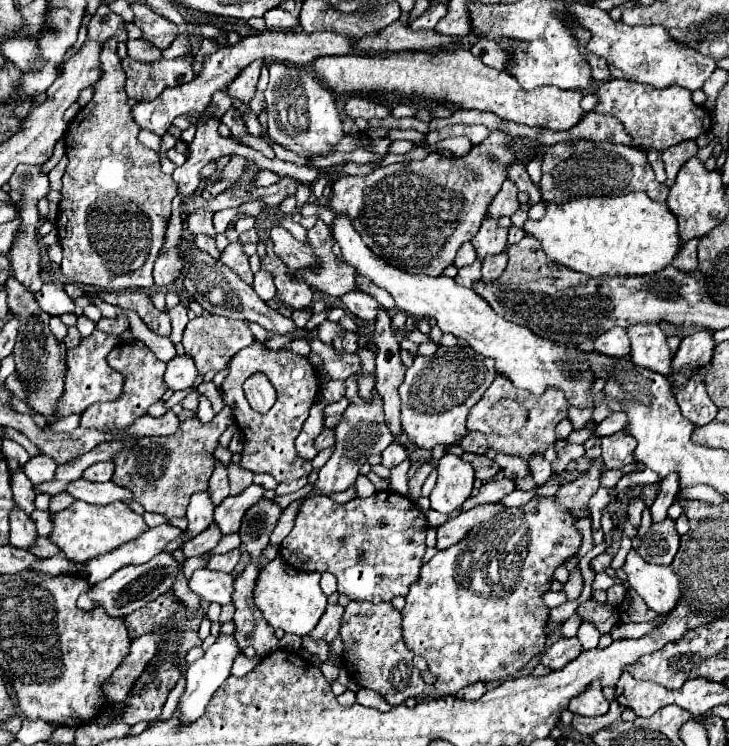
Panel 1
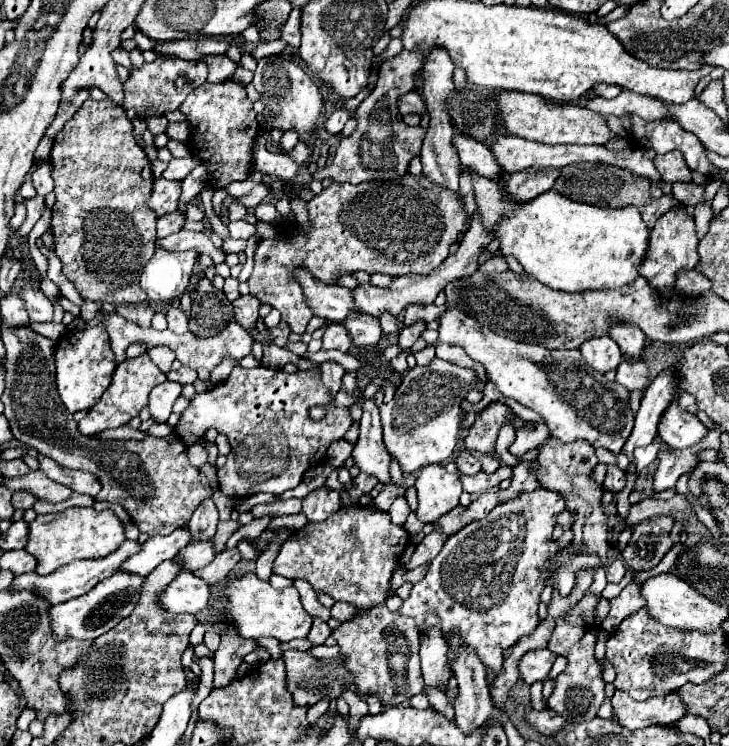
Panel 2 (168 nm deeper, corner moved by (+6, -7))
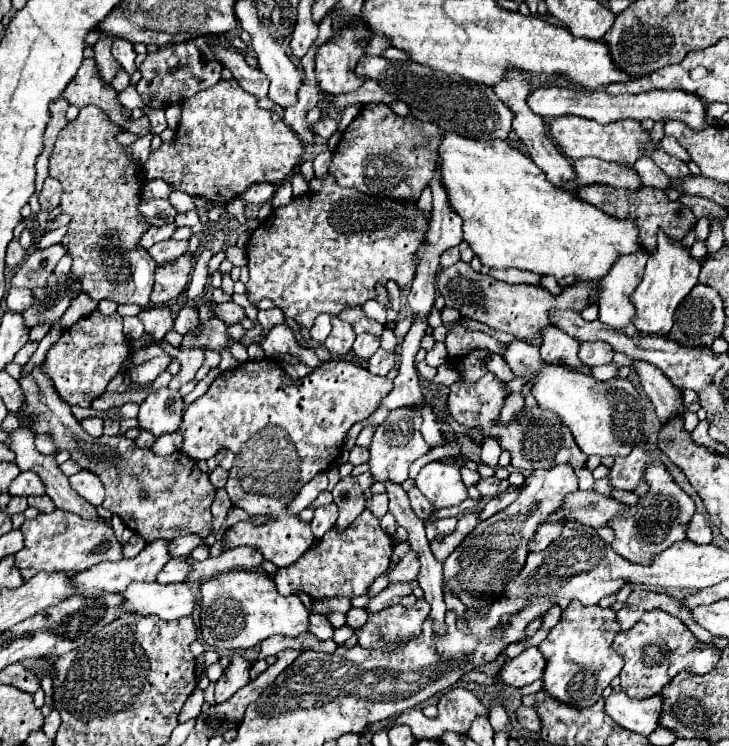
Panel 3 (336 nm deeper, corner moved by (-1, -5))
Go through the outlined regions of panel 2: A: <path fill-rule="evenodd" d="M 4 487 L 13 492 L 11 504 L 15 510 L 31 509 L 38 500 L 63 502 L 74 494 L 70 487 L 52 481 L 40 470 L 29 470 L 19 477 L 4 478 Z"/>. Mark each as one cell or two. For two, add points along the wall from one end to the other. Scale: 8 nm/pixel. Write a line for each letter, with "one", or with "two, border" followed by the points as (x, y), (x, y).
A: two, border (13, 492), (27, 490), (38, 499)

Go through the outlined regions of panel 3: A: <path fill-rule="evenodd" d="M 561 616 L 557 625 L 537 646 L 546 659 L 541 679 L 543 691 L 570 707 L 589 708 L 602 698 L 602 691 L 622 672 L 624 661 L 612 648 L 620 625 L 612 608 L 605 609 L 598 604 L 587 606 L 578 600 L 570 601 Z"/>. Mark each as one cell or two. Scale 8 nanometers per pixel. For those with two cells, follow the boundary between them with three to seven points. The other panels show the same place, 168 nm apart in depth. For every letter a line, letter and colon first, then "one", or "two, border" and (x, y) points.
A: one

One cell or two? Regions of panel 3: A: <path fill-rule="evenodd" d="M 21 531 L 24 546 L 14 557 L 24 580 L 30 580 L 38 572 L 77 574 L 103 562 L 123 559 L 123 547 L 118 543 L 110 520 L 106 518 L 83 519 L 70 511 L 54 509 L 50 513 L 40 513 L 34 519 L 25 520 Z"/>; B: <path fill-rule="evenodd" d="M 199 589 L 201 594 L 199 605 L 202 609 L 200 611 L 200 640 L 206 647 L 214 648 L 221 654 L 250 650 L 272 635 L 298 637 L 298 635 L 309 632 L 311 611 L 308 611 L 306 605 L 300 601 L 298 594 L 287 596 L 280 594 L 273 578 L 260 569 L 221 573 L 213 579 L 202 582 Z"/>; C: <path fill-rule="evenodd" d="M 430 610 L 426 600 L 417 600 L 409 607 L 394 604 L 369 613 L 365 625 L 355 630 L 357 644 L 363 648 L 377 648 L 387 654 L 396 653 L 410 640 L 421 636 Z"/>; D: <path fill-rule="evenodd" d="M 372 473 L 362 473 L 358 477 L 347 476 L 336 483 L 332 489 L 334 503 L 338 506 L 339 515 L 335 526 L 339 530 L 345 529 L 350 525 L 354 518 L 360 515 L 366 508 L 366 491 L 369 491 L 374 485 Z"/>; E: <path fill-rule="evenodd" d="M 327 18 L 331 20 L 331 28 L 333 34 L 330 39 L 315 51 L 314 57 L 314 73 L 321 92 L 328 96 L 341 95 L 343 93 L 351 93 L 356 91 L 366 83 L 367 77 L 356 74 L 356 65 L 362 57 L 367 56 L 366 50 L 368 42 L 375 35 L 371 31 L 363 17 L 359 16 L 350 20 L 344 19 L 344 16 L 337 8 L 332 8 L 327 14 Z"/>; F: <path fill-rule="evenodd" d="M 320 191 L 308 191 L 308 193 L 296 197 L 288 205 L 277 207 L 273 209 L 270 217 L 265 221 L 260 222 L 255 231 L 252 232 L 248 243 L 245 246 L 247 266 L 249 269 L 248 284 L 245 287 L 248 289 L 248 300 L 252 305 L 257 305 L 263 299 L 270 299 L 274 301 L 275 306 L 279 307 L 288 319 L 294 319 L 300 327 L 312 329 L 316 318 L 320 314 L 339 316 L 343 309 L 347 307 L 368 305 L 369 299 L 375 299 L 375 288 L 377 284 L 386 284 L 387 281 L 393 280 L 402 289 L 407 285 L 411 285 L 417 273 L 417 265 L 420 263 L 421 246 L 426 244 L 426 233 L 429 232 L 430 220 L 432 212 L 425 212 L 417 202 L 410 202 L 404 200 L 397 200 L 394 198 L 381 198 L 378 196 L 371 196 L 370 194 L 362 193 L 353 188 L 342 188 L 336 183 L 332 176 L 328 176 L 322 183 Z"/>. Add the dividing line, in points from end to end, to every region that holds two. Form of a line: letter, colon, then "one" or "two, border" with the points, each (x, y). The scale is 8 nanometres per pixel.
A: one
B: one
C: one
D: one
E: one
F: one

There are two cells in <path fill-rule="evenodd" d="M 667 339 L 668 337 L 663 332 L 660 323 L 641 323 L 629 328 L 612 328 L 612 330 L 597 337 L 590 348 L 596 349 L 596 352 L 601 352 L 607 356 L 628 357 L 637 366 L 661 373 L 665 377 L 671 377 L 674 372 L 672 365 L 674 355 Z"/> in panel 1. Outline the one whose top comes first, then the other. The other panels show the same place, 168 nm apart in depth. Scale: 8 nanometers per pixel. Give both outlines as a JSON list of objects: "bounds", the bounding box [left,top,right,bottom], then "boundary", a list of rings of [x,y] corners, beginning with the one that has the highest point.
[{"bounds":[626,323,674,377],"boundary":[[[660,323],[635,324],[626,329],[630,339],[628,358],[633,364],[671,377],[674,355]]]},{"bounds":[590,328,630,358],"boundary":[[[612,328],[602,336],[597,337],[590,346],[607,356],[616,356],[618,358],[628,357],[630,353],[630,339],[626,328]]]}]

